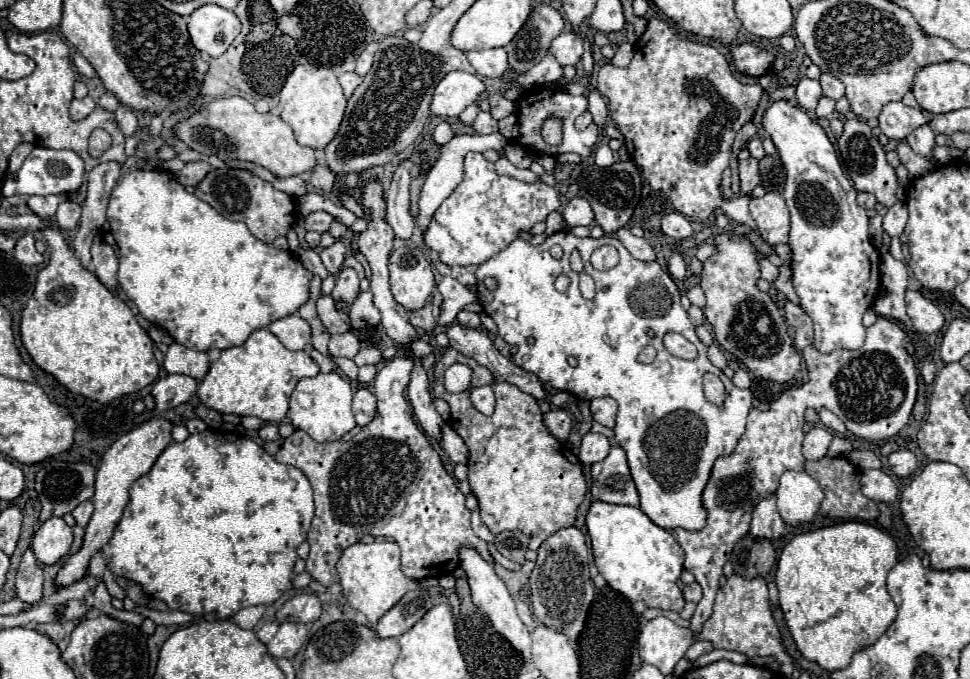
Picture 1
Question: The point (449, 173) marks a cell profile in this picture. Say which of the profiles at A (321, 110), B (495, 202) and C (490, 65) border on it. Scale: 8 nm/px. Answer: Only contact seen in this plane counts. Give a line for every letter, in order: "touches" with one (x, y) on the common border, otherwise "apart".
A: apart
B: touches (454, 188)
C: apart

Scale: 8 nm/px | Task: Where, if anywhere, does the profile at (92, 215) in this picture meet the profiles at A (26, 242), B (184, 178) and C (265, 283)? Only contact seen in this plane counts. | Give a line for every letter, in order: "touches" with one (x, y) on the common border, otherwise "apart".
A: apart
B: apart
C: touches (112, 190)

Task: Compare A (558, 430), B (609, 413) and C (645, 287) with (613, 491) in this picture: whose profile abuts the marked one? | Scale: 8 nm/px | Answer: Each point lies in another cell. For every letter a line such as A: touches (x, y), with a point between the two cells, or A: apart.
A: apart
B: apart
C: touches (629, 471)

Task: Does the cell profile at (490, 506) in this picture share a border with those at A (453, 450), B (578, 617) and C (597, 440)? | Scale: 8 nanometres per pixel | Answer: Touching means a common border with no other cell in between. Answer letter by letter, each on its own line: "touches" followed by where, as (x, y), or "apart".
A: touches (461, 438)
B: touches (554, 533)
C: touches (579, 460)

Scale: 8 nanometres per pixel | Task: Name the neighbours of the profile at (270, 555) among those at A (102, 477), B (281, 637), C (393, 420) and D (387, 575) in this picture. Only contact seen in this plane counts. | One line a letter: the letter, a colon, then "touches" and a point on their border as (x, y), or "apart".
A: touches (128, 493)
B: apart
C: touches (310, 487)
D: apart

